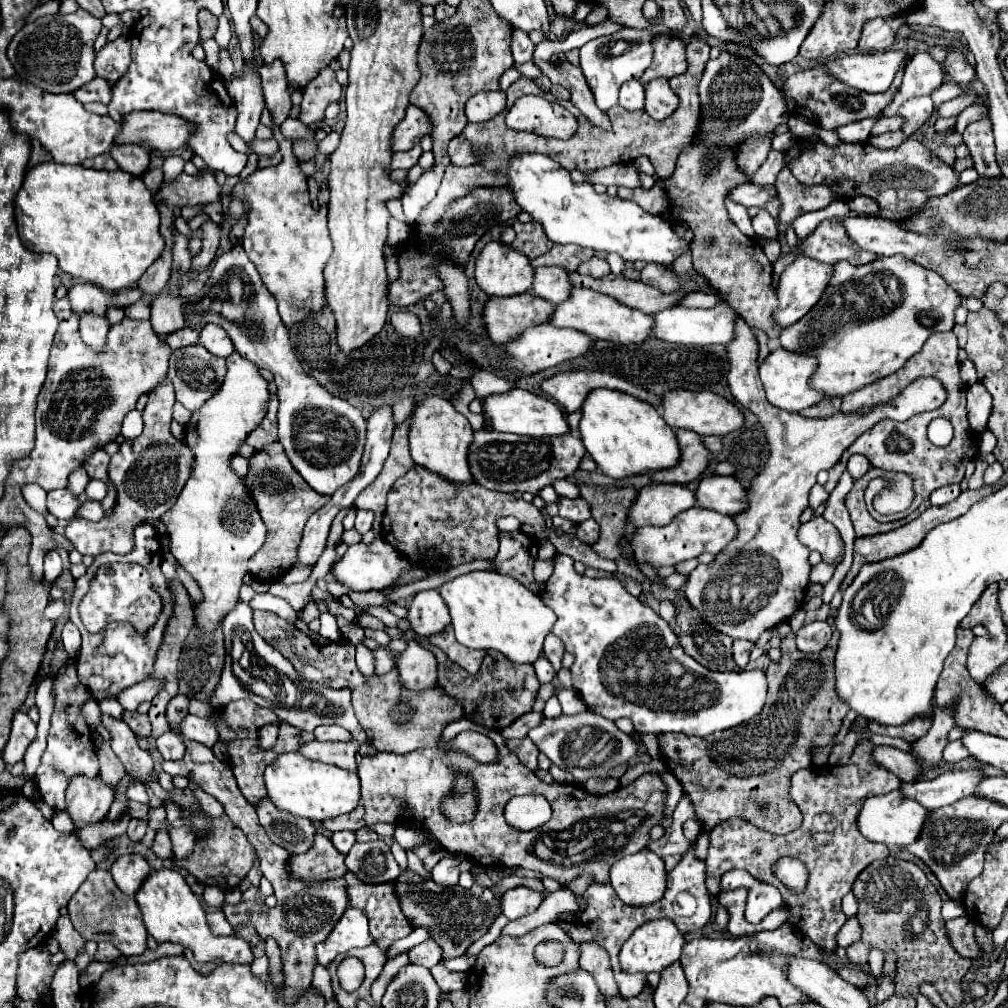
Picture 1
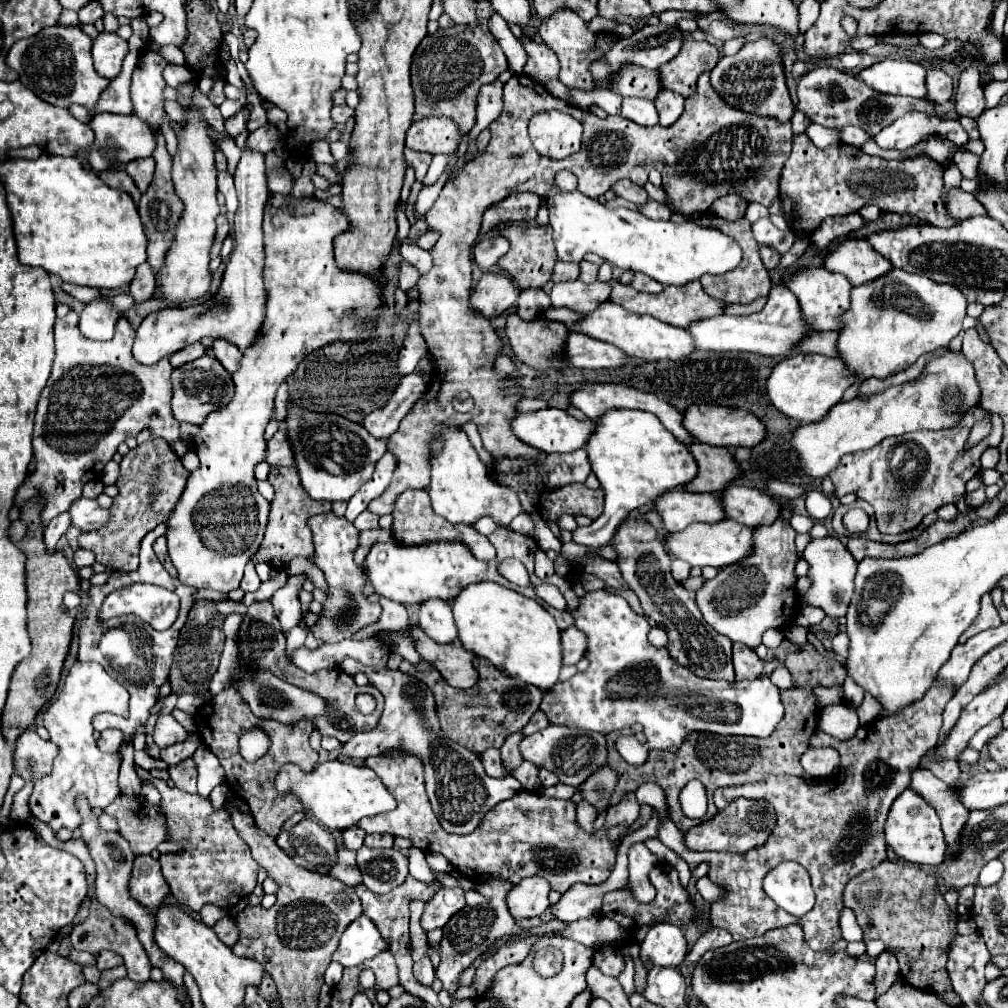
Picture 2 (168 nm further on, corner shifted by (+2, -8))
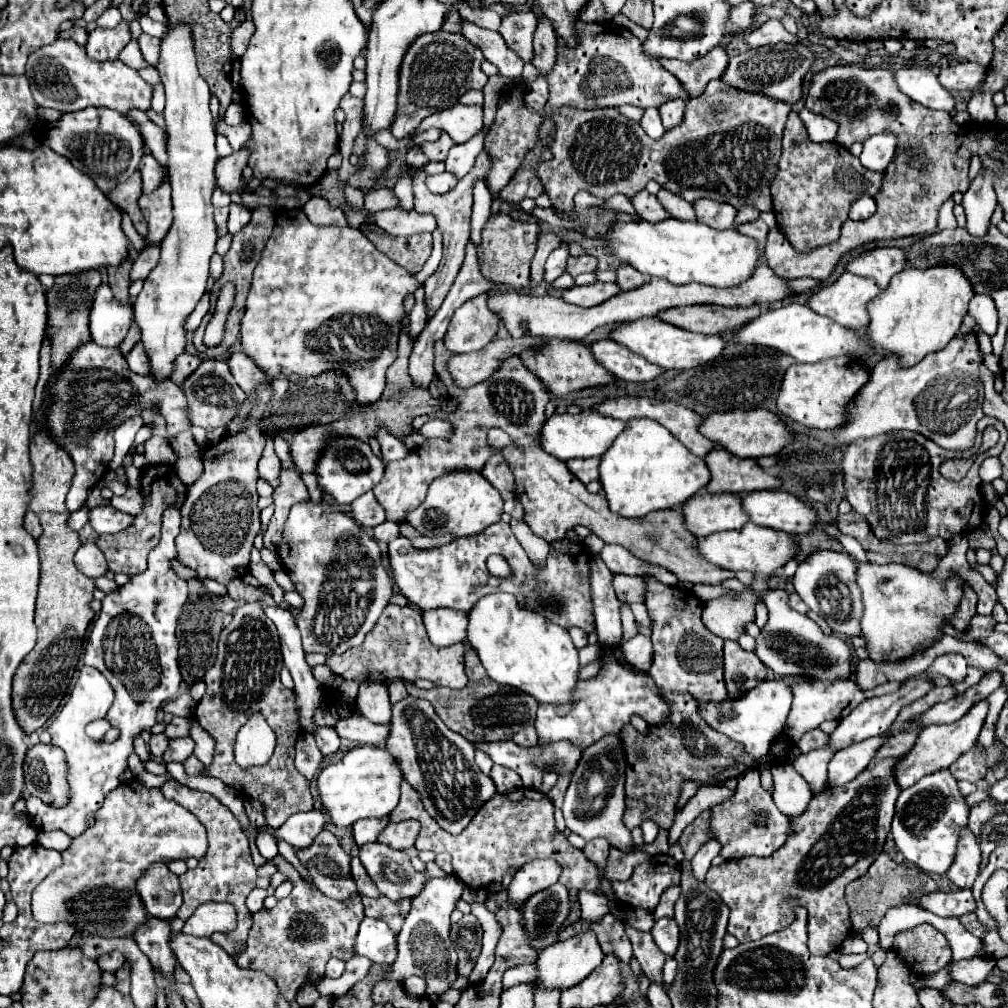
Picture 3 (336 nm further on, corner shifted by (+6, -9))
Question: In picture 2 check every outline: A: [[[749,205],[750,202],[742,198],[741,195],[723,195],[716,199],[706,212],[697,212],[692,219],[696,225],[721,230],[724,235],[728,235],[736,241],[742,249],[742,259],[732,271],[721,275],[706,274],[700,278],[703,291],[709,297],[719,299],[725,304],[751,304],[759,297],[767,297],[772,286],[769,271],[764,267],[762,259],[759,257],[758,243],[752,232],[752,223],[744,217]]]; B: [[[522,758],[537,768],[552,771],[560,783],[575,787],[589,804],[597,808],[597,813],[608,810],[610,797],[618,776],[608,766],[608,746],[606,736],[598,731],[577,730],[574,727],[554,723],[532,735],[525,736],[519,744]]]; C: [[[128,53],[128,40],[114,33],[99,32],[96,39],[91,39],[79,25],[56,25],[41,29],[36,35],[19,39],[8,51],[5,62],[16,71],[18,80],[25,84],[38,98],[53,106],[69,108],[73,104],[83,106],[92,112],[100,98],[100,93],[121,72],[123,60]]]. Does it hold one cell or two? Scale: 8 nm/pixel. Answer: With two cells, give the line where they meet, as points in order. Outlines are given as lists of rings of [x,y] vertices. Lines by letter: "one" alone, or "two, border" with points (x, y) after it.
A: two, border (708, 210), (728, 220), (744, 217)
B: two, border (607, 766), (599, 768), (577, 788)
C: two, border (94, 39), (91, 43), (93, 66), (103, 77), (110, 79)

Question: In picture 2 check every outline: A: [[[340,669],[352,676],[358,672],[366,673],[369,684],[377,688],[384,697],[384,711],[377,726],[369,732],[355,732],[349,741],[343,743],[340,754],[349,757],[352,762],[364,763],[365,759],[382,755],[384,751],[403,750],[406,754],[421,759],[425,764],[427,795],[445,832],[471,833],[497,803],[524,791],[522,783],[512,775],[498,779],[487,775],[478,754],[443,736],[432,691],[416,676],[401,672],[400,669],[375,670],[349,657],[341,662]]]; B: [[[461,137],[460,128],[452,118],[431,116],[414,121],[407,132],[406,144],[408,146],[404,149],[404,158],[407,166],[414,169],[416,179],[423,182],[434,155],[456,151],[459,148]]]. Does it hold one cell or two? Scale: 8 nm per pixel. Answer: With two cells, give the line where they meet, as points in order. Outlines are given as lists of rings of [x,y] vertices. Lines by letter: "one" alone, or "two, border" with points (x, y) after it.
A: one
B: two, border (408, 145), (412, 150), (430, 152), (433, 156)

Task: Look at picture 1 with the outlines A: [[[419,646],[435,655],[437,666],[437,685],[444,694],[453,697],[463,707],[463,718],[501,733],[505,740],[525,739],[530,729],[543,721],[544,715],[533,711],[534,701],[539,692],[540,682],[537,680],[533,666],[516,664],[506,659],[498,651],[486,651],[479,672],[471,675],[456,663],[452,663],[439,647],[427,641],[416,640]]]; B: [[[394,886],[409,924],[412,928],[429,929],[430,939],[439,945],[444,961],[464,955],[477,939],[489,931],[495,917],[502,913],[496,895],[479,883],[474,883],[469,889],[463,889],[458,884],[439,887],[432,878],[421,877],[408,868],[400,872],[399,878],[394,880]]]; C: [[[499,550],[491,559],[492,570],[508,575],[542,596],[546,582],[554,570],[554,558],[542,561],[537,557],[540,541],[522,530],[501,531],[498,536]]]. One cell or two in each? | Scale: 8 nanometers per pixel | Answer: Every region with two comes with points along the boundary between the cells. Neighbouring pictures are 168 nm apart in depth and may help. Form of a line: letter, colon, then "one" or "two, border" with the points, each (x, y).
A: two, border (532, 710), (521, 714), (499, 731)
B: one
C: two, border (538, 558), (533, 562), (533, 577), (538, 582), (545, 582)

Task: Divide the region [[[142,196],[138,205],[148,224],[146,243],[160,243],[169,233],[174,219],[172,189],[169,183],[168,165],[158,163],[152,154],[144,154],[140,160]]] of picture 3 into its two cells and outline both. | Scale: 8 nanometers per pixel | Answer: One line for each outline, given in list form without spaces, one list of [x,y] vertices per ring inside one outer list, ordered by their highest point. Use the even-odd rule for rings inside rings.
[[[152,154],[143,155],[139,169],[142,177],[142,195],[148,195],[169,180],[168,165],[158,163]]]
[[[169,180],[148,195],[140,196],[138,205],[148,224],[146,243],[160,243],[169,233],[174,219],[172,189]]]

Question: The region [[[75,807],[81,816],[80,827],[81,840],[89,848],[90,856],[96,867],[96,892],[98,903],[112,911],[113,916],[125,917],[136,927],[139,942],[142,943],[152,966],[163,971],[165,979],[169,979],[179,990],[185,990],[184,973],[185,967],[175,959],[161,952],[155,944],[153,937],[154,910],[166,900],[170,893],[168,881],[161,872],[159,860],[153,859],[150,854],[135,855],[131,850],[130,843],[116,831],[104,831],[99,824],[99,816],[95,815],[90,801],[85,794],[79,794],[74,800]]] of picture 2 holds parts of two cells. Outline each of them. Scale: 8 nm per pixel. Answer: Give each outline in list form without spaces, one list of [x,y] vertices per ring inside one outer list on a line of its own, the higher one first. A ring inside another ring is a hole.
[[[79,794],[74,800],[75,807],[79,816],[81,816],[80,827],[81,840],[86,843],[89,848],[90,856],[93,858],[96,867],[96,892],[95,896],[98,903],[102,903],[105,907],[112,911],[113,916],[125,917],[126,920],[133,923],[136,927],[139,942],[142,943],[152,966],[163,971],[165,979],[169,979],[179,990],[185,990],[184,973],[185,967],[180,965],[175,959],[169,958],[168,955],[161,952],[159,946],[155,944],[153,937],[154,914],[140,903],[136,903],[135,899],[129,894],[129,879],[136,857],[131,850],[130,843],[116,831],[104,831],[99,824],[99,816],[95,815],[90,801],[87,800],[85,794]]]
[[[150,854],[136,855],[128,883],[129,894],[152,913],[170,893],[168,881],[161,872],[159,860]]]

